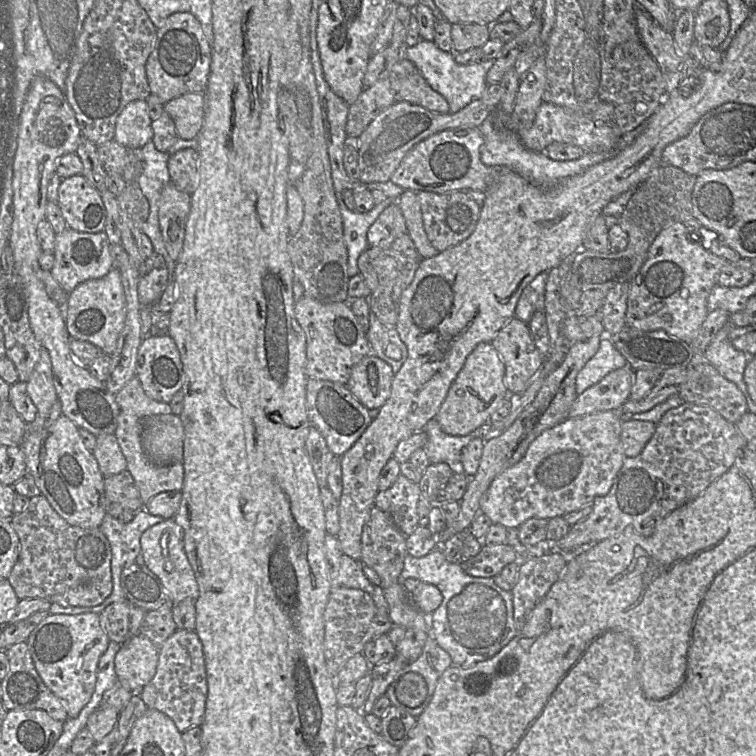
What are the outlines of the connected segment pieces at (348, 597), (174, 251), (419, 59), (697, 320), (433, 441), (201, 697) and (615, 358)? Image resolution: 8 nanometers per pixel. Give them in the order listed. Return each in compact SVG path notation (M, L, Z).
M343 586L331 587L324 610L323 653L328 673L336 678L347 660L362 653L369 641L386 634L393 626L388 614L376 607L368 593Z
M171 182L162 189L159 225L166 250L175 262L182 250L190 205L191 195L178 190Z
M422 40L413 47L405 47L402 57L413 62L429 86L447 100L449 113L456 113L482 97L488 87L487 72L494 64L492 59L468 65L458 64L454 60L454 52L441 50L434 40Z
M674 222L663 229L648 250L648 257L630 283L625 315L626 325L642 331L663 330L690 343L706 319L707 300L720 271L729 263L691 242L683 223Z
M435 418L429 420L423 431L427 434L427 442L422 447L426 453L429 463L447 463L453 470L460 470L462 449L474 438L483 437L491 429L490 420L464 436L454 436L446 434L440 428Z
M177 629L163 642L159 647L154 677L140 692L133 694L139 694L147 708L158 710L171 718L181 733L202 725L207 699L207 678L202 644L194 630Z
M601 338L596 354L588 360L576 377L576 393L579 395L598 383L610 372L627 366L623 355L613 346L610 338Z

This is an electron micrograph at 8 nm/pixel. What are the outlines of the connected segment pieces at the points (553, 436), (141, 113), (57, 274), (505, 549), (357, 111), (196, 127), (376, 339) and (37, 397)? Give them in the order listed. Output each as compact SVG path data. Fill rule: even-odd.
M599 411L578 418L567 418L556 426L543 431L535 440L531 442L525 455L519 462L501 472L491 482L489 488L480 498L479 513L483 513L488 516L493 524L502 525L507 529L511 529L518 528L522 523L530 518L551 519L556 516L563 516L567 513L583 509L588 505L592 505L595 497L605 496L610 491L615 477L623 465L625 455L623 453L621 443L621 424L622 417L620 411Z
M147 101L128 103L116 119L114 140L129 150L140 150L153 137Z
M67 227L56 234L53 254L55 260L50 273L67 293L86 280L103 277L112 269L110 242L104 231L85 233Z
M507 543L483 545L479 553L460 565L463 571L473 577L493 578L512 562L519 562L516 552Z
M387 77L365 88L348 107L346 135L358 138L377 115L394 103L394 95Z
M187 93L163 106L175 124L178 138L183 140L197 139L203 124L204 108L204 93Z
M369 308L369 329L366 333L366 338L369 342L369 345L371 347L371 353L375 355L376 357L382 359L386 363L388 363L394 374L396 374L402 365L404 364L408 351L405 346L405 344L400 339L400 336L396 330L396 327L387 327L384 324L382 324L378 318L375 316L374 313L370 311ZM393 343L401 351L401 358L398 360L389 358L385 352L385 347Z
M43 347L40 358L27 381L27 390L38 413L48 412L59 399L54 385L51 358Z

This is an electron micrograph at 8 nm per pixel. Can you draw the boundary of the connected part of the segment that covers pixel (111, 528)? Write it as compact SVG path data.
M144 508L135 512L133 519L128 523L121 522L118 517L107 514L99 529L108 539L111 551L112 587L121 587L121 573L124 567L135 563L141 552L140 538L142 533L164 519L148 513Z

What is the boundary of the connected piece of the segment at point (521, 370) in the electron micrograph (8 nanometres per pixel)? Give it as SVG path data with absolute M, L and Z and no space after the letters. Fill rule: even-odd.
M513 317L491 344L504 363L504 383L509 394L524 391L545 361L535 346L528 324Z

